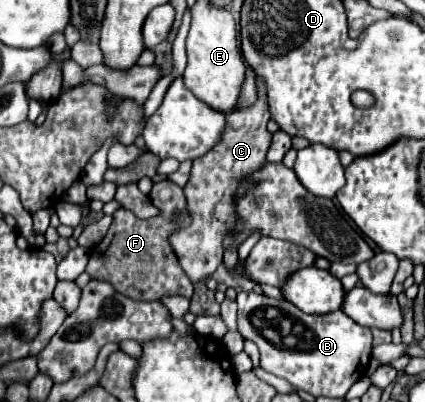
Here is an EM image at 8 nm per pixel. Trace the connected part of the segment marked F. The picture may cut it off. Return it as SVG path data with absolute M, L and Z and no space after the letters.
M159 181L151 189L151 201L159 209L159 215L151 217L151 219L139 219L139 217L135 217L133 211L129 211L125 207L119 207L113 213L113 223L111 223L107 235L103 237L103 241L99 245L95 245L95 251L99 255L91 255L89 265L87 265L87 273L93 279L101 279L101 281L111 283L121 295L137 299L137 301L161 301L165 295L181 295L185 299L191 299L193 297L193 283L189 281L189 277L181 269L179 259L173 255L173 247L169 243L169 235L173 231L177 231L181 227L189 227L189 209L185 207L183 189L173 181Z

